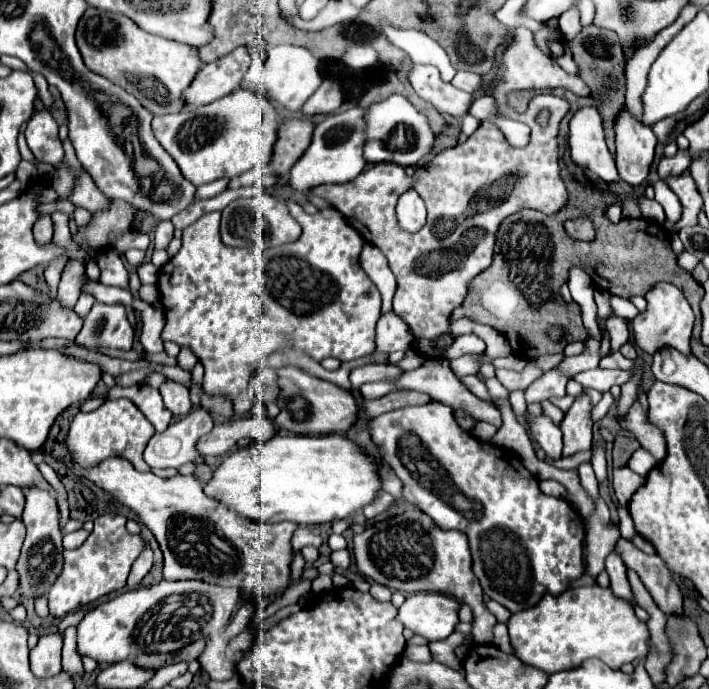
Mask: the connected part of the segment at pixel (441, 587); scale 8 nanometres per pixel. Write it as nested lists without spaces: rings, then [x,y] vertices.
[[[409,509],[397,517],[379,521],[371,525],[361,535],[355,535],[353,557],[357,571],[389,589],[403,593],[415,591],[437,591],[451,595],[473,609],[473,639],[477,645],[493,643],[493,627],[497,623],[495,615],[483,603],[483,591],[477,577],[471,571],[471,553],[461,531],[443,531],[437,527],[429,515],[419,509]]]

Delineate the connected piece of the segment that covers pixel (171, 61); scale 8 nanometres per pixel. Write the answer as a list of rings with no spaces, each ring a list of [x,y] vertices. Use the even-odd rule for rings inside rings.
[[[89,7],[77,27],[77,45],[83,61],[95,73],[121,85],[153,115],[179,113],[185,107],[183,91],[203,67],[195,47],[151,35],[121,13]]]

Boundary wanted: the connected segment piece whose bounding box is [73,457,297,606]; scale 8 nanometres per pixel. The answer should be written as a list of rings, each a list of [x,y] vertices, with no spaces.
[[[109,457],[93,467],[79,467],[73,461],[73,471],[79,479],[89,479],[115,501],[133,509],[139,521],[151,529],[163,551],[165,579],[199,579],[213,581],[221,587],[241,587],[242,599],[247,601],[240,602],[241,605],[255,601],[257,606],[263,597],[270,597],[289,585],[289,565],[293,559],[291,535],[297,529],[295,523],[249,521],[225,503],[205,495],[203,481],[197,477],[175,475],[163,479],[153,473],[137,471],[123,457]]]

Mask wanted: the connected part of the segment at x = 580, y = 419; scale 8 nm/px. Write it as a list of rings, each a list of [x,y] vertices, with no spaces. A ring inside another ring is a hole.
[[[579,395],[571,409],[565,413],[563,421],[559,423],[563,431],[563,455],[575,455],[579,451],[591,449],[591,429],[593,429],[593,419],[591,419],[591,399],[589,395]]]

